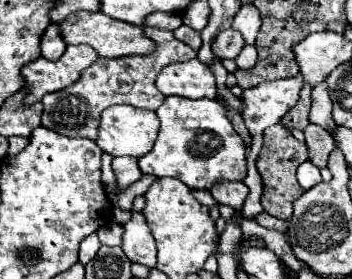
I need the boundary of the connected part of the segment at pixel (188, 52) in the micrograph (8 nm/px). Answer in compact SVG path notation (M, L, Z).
M143 27L143 29L145 29L145 35L157 43L155 53L145 55L145 57L133 55L133 57L119 57L119 59L97 59L87 71L83 71L77 83L61 91L47 93L41 99L45 107L41 125L47 129L53 129L55 133L67 135L67 137L87 137L95 141L99 135L101 111L111 105L125 103L125 105L157 111L157 107L165 99L165 95L161 95L159 89L155 87L155 79L159 71L165 65L171 65L177 61L189 61L197 53L191 47L187 47L183 41L175 39L171 31L161 31L161 29L151 29L151 27Z

